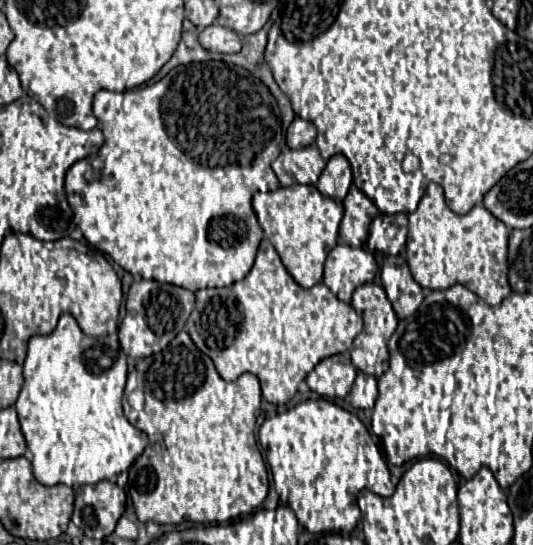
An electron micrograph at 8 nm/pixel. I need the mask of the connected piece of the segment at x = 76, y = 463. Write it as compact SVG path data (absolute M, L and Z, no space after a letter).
M62 314L52 334L32 336L28 342L28 356L23 363L24 384L16 402L22 434L32 452L34 478L44 486L82 486L98 484L98 480L112 480L128 470L132 462L144 452L148 436L134 428L122 412L122 394L127 380L127 356L118 344L118 336L86 336L70 314Z

